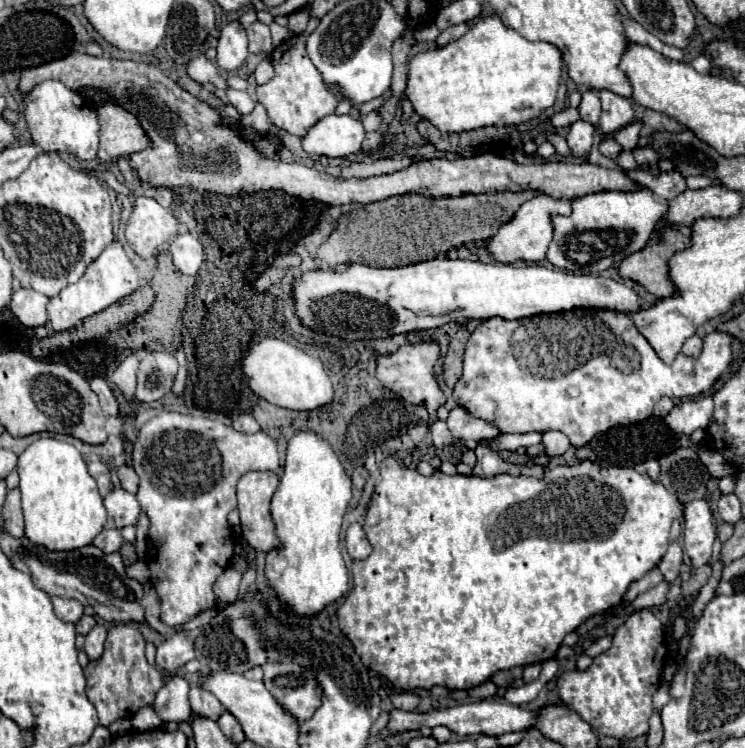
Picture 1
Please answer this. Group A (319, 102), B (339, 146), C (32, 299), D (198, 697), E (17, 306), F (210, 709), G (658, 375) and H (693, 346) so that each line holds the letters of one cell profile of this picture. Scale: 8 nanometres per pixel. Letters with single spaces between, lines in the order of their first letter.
A
B
C E
D F
G
H

